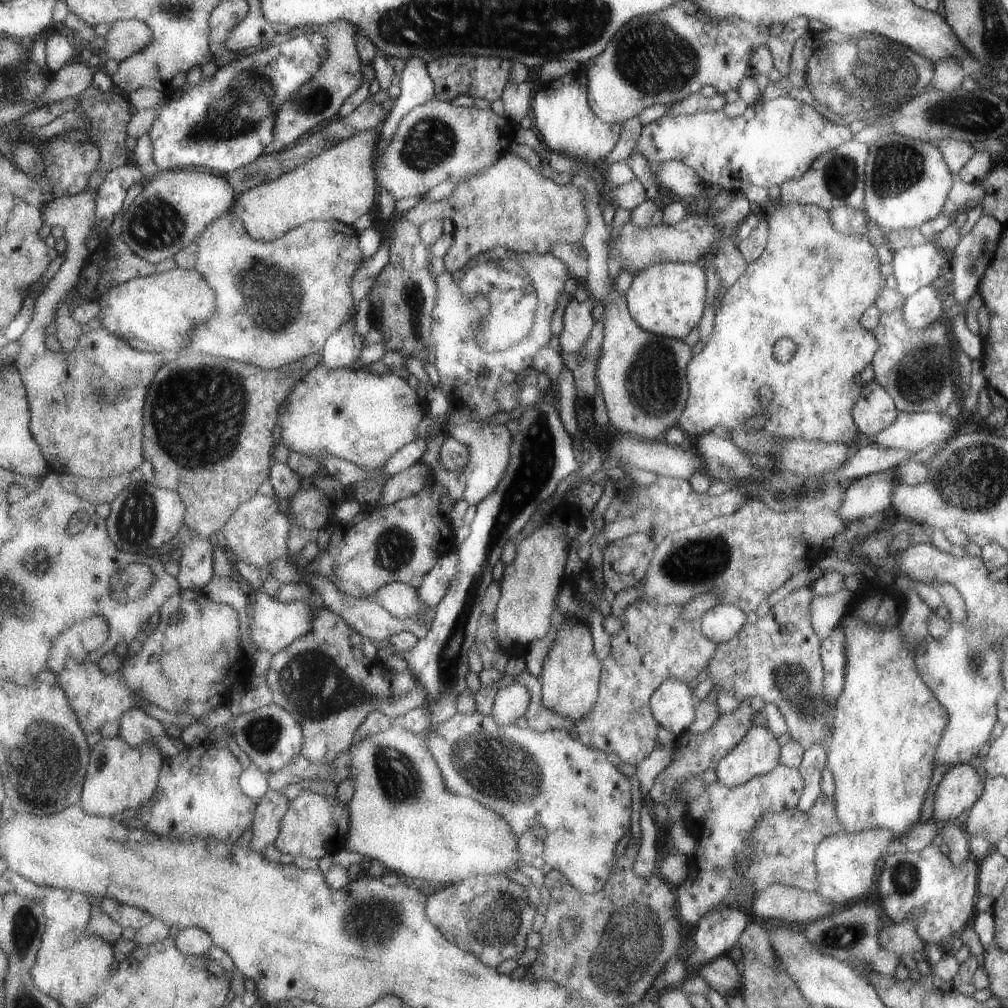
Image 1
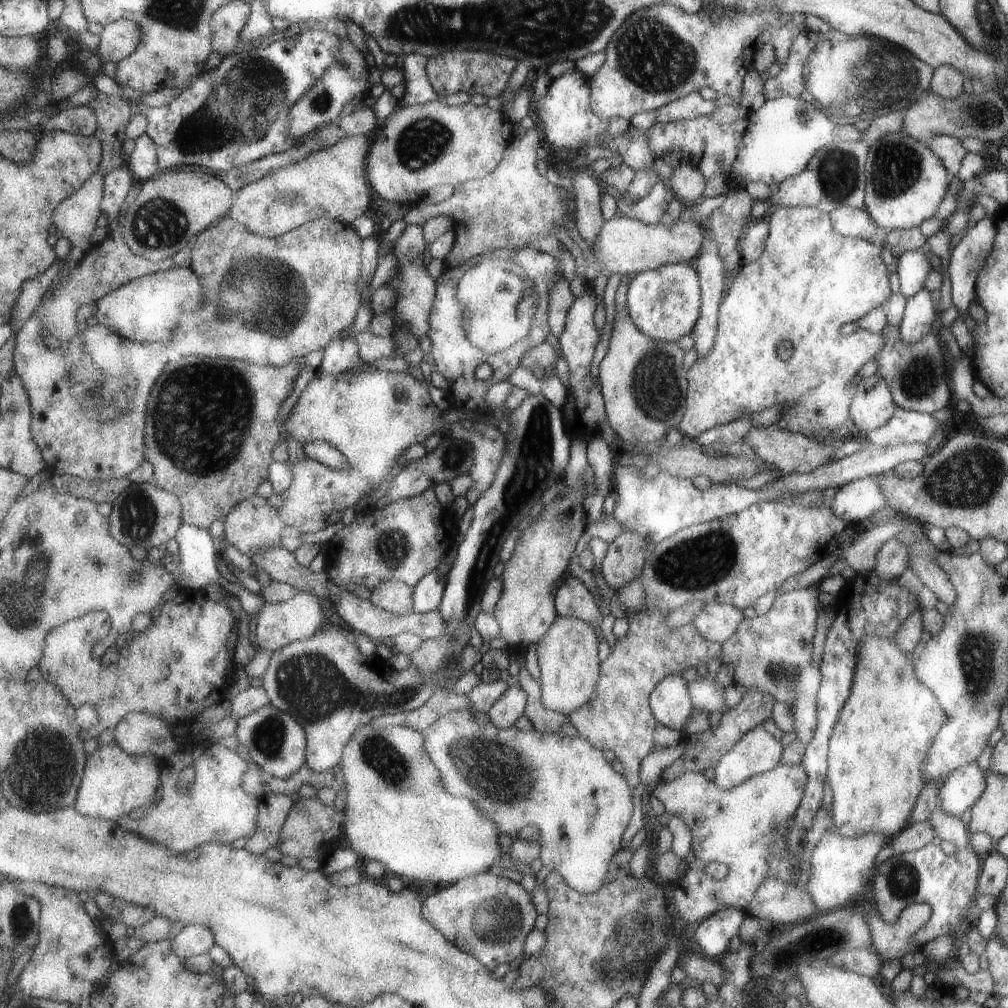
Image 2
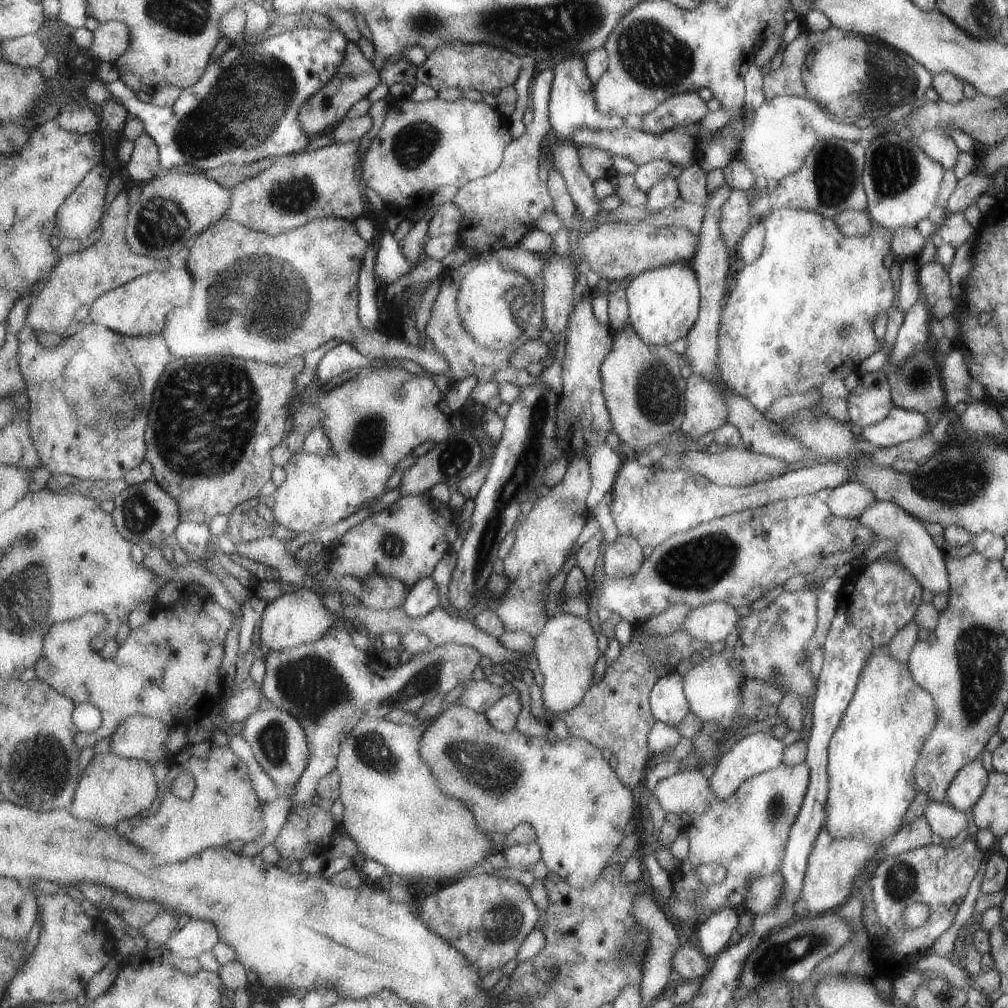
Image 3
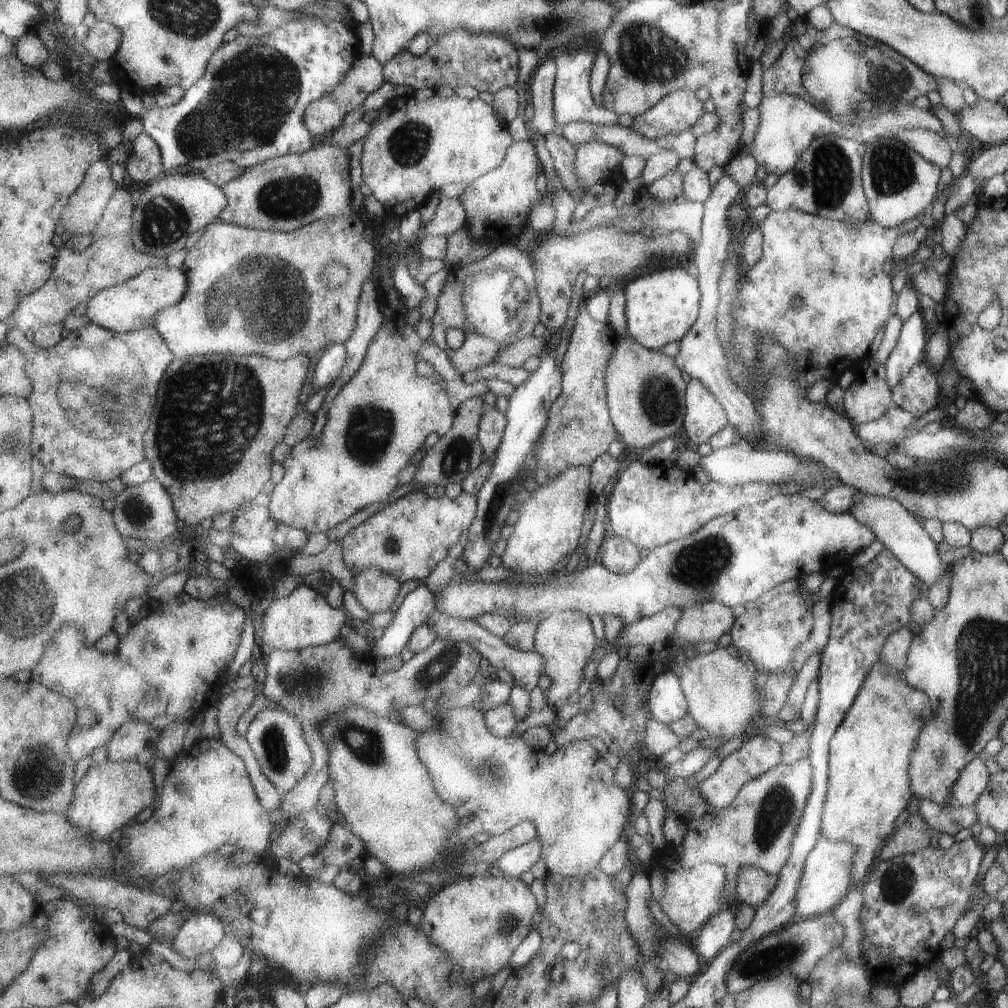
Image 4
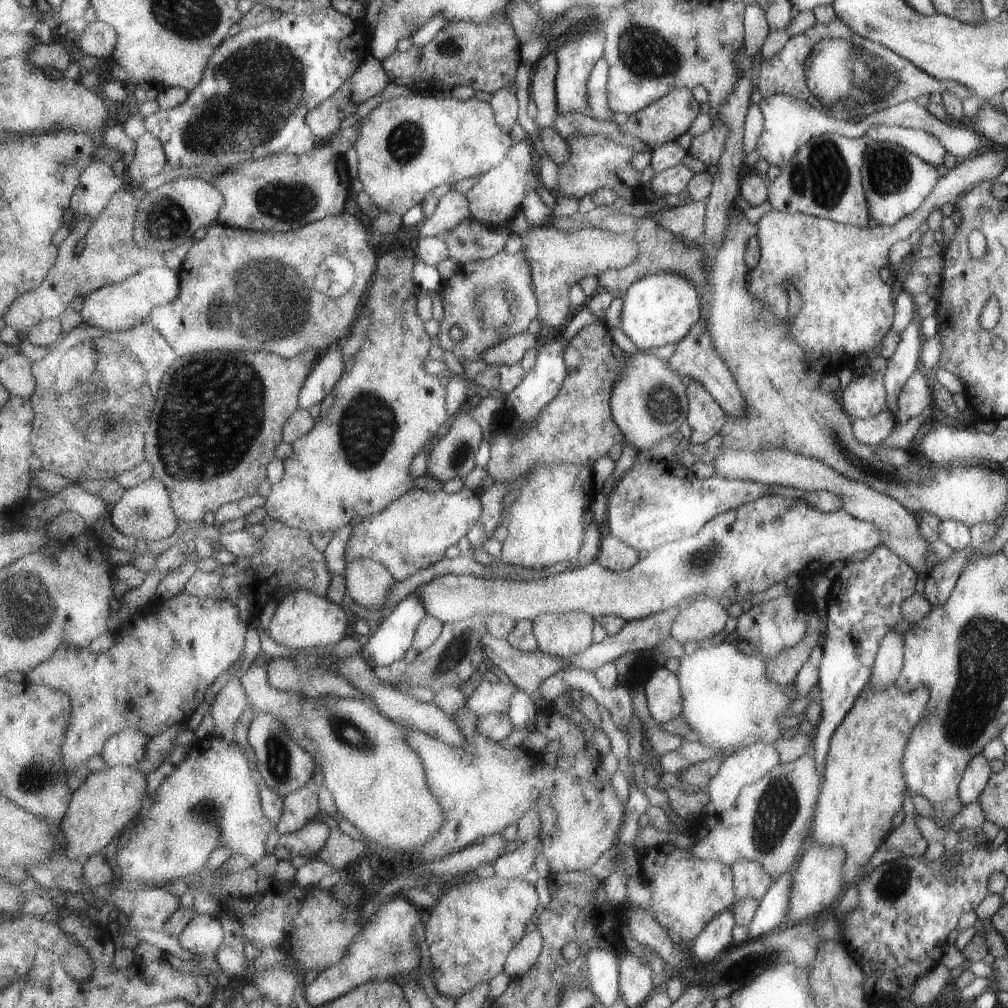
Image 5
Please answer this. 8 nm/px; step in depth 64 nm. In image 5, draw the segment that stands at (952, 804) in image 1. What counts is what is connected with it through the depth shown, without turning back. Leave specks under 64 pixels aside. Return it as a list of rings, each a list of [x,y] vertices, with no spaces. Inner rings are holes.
[[[977,754],[975,758],[971,758],[971,762],[963,770],[959,786],[957,786],[957,794],[959,794],[959,800],[963,802],[963,806],[967,806],[979,798],[979,794],[987,786],[989,776],[991,776],[989,760],[983,758],[983,754]]]

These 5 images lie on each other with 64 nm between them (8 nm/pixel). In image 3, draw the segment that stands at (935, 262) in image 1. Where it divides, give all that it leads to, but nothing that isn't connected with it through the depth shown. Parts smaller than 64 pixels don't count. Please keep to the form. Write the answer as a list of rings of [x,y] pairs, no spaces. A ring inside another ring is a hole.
[[[911,258],[911,260],[903,260],[901,262],[901,272],[899,272],[899,288],[897,288],[897,296],[893,306],[897,306],[903,314],[907,314],[917,300],[921,300],[921,286],[917,282],[917,274],[919,274],[919,266],[917,266],[919,258]]]

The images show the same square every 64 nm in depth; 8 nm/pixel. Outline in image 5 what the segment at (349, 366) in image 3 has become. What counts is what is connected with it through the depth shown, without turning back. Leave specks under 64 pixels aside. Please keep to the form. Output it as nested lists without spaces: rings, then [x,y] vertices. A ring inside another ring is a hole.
[[[337,344],[335,348],[329,348],[307,382],[303,384],[303,390],[299,392],[299,410],[309,410],[315,404],[321,404],[325,396],[329,396],[339,384],[341,376],[345,372],[345,348]]]

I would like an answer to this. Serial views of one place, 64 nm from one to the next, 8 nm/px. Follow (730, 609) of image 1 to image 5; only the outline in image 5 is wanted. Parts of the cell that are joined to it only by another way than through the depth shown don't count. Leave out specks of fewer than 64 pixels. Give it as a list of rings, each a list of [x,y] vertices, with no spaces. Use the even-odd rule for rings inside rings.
[[[699,598],[697,602],[689,602],[681,608],[675,624],[673,624],[673,638],[681,644],[685,642],[699,642],[707,644],[707,640],[721,634],[727,626],[729,614],[727,608],[713,598]]]

